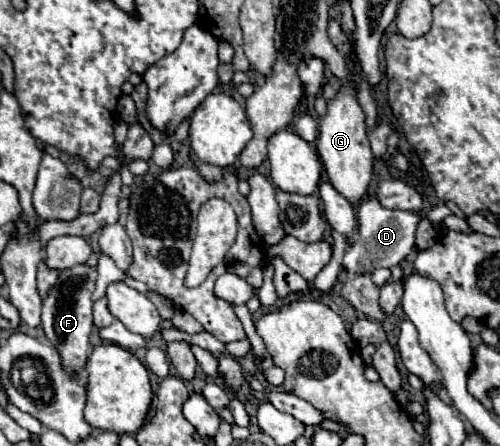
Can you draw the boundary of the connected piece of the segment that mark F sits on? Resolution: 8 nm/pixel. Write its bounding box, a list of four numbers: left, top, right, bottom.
[41,263,97,373]

